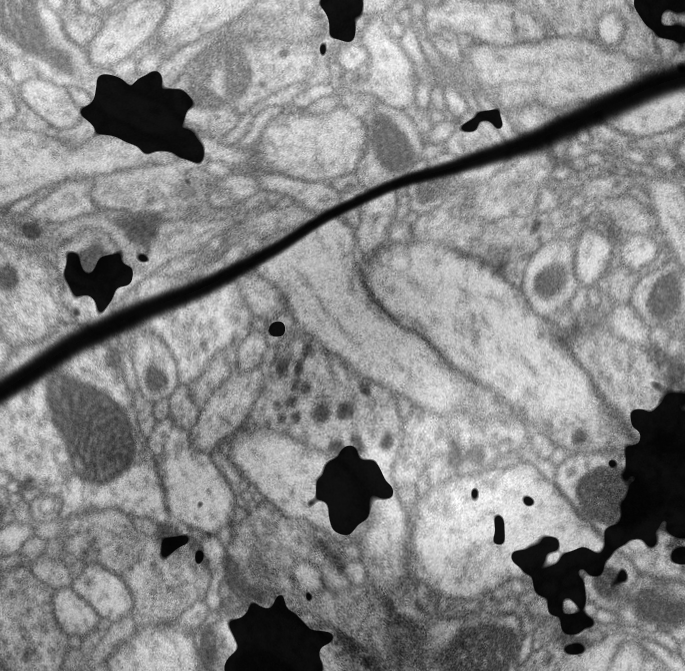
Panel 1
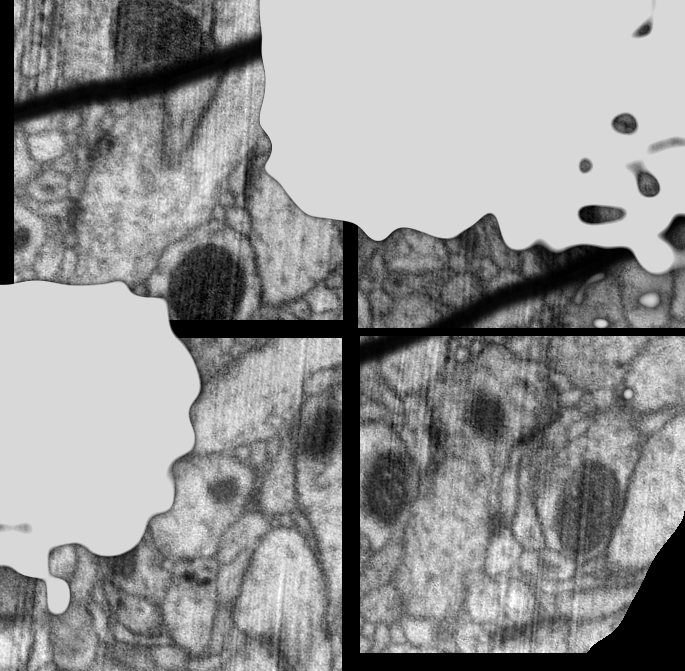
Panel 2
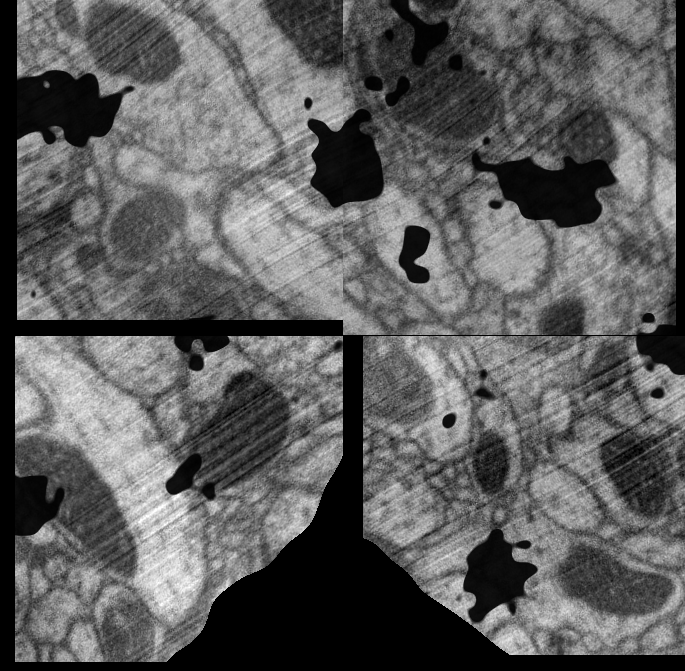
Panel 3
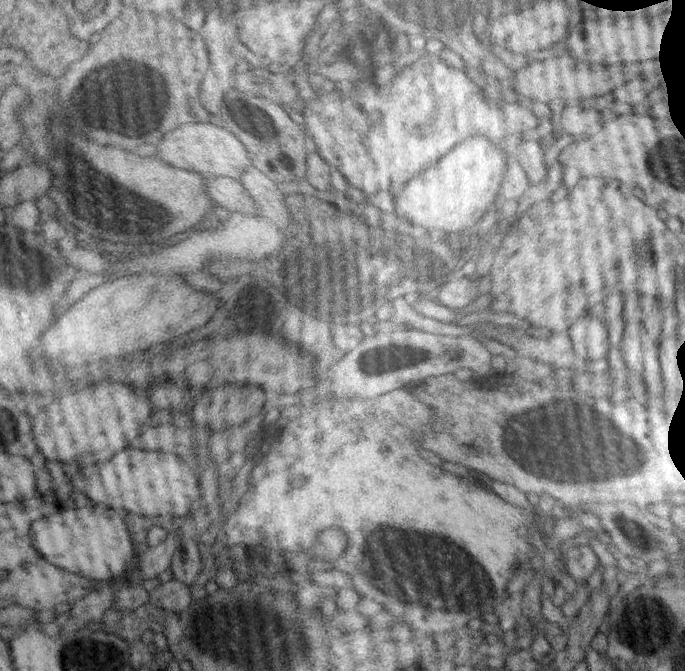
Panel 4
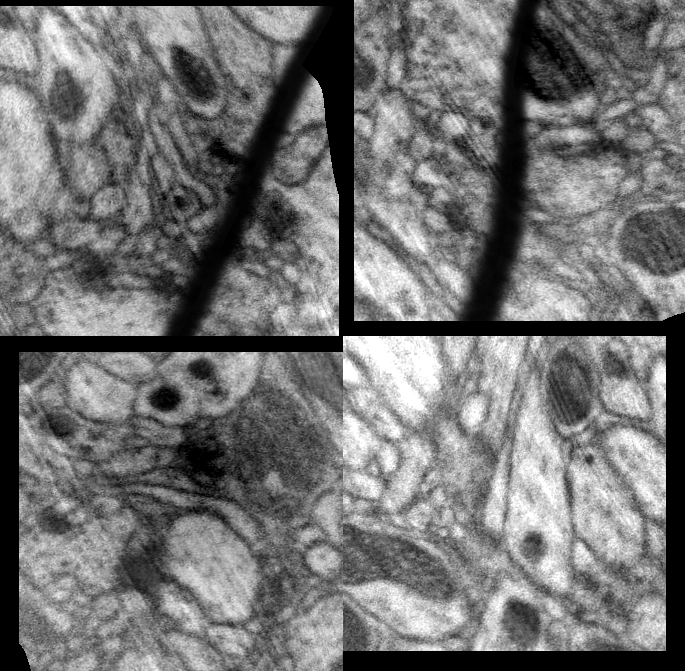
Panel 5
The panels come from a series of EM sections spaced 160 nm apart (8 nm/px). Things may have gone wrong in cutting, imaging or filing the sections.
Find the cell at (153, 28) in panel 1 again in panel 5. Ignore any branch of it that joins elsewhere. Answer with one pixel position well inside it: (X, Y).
(351, 441)

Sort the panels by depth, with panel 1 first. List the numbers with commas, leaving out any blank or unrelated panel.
1, 2, 3, 4, 5

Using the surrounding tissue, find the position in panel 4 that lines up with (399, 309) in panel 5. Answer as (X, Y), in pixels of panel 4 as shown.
(564, 285)

